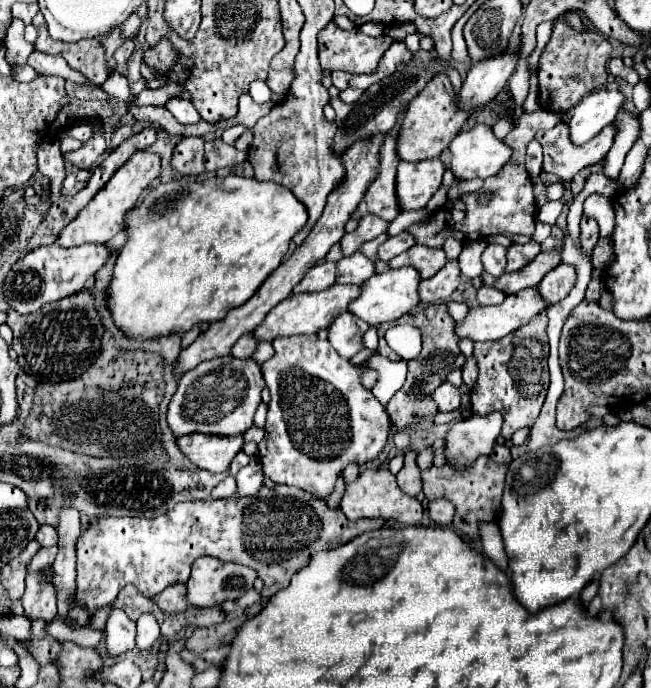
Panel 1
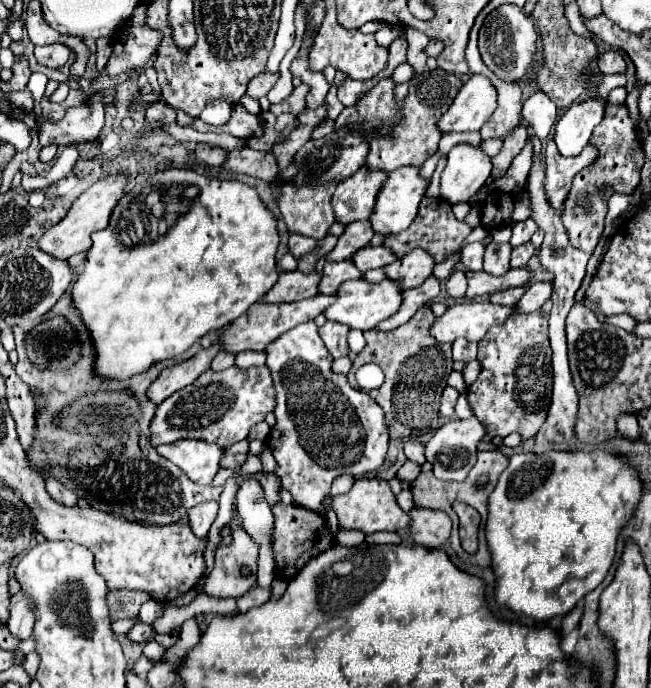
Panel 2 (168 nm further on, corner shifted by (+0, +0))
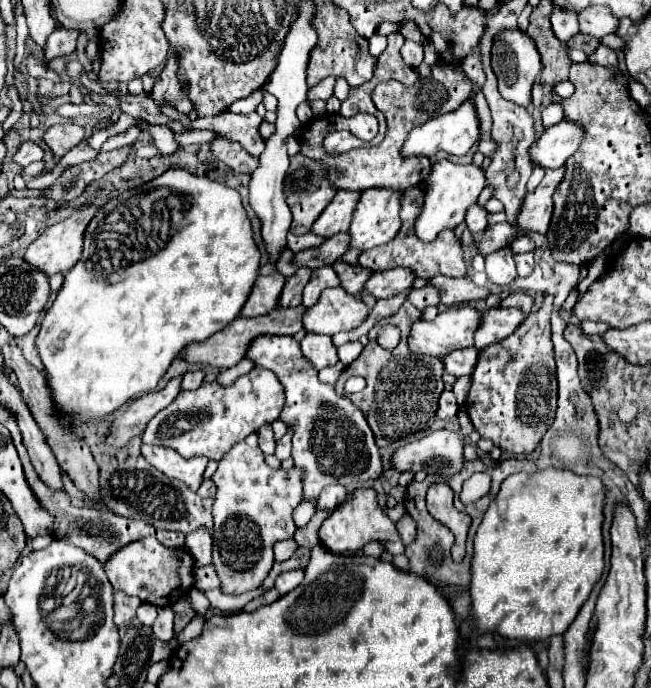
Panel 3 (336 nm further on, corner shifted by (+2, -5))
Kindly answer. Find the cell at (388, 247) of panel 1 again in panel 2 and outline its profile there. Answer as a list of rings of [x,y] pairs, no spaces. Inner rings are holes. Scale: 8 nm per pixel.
[[[365,246],[361,248],[359,252],[355,252],[355,256],[351,256],[351,262],[361,270],[361,272],[367,272],[371,268],[383,268],[391,262],[395,262],[397,256],[389,250],[389,248],[383,248],[383,246]]]

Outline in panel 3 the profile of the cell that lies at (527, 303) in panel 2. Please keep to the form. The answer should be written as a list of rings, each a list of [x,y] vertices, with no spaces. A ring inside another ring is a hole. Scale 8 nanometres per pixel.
[[[495,307],[495,309],[483,311],[481,325],[475,333],[475,347],[483,349],[485,345],[501,341],[503,337],[513,333],[513,329],[517,329],[517,325],[525,321],[525,317],[527,315],[515,307],[509,307],[509,309]]]

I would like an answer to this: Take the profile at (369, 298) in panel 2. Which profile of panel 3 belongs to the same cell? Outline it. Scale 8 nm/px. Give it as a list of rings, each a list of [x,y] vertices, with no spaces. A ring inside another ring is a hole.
[[[325,289],[319,301],[307,309],[303,317],[303,327],[321,335],[335,335],[339,331],[351,331],[359,327],[369,315],[367,303],[357,295],[345,293],[345,289]]]

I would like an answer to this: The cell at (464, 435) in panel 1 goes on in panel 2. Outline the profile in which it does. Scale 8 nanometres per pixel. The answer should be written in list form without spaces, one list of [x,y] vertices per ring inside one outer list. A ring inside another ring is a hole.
[[[475,416],[467,420],[451,420],[441,426],[435,436],[425,444],[425,458],[433,464],[433,474],[439,480],[465,480],[477,460],[477,442],[485,436],[483,424]]]

